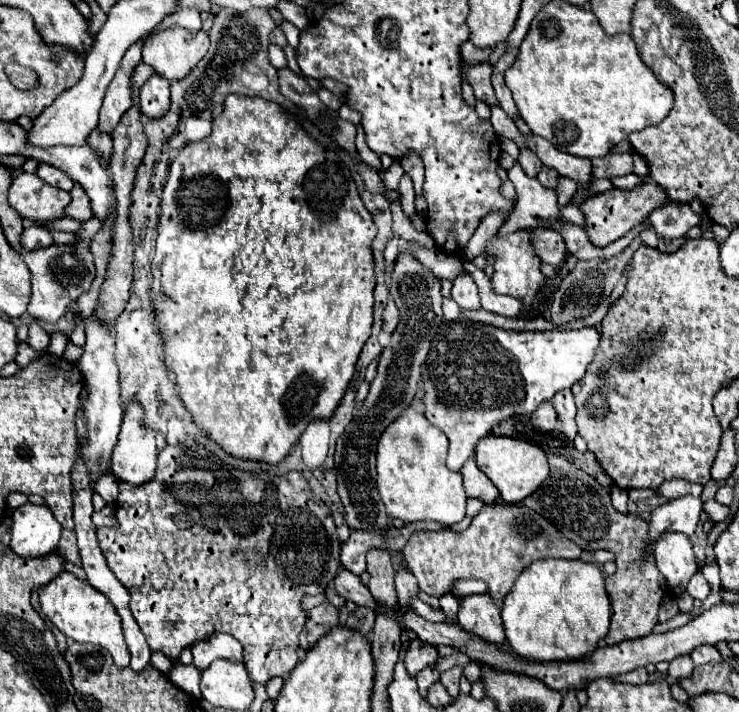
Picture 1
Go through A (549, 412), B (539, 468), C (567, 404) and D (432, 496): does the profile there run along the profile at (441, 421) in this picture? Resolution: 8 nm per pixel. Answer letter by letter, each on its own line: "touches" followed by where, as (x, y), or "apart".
A: touches (538, 405)
B: touches (478, 442)
C: touches (560, 390)
D: touches (446, 438)

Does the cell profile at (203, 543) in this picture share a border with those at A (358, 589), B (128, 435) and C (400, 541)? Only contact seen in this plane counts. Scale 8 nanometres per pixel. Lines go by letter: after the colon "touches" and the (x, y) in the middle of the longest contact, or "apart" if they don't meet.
A: touches (336, 574)
B: touches (146, 481)
C: touches (339, 554)

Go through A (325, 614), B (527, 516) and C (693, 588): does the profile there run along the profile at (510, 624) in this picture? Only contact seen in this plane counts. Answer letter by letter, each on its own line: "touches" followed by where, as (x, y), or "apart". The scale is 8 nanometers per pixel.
A: apart
B: touches (530, 565)
C: apart

